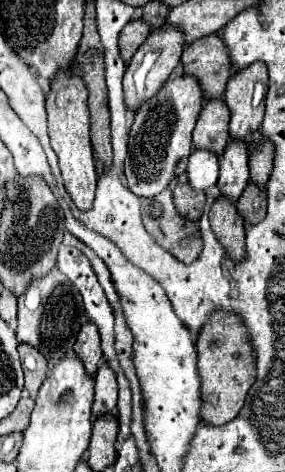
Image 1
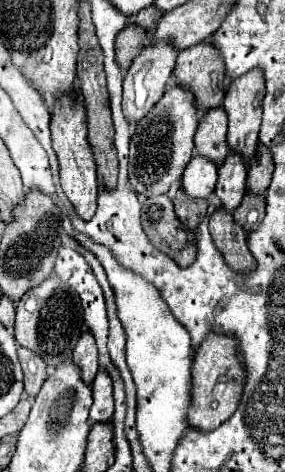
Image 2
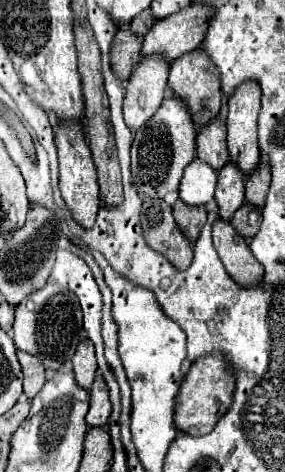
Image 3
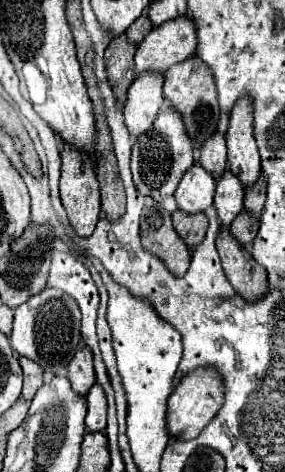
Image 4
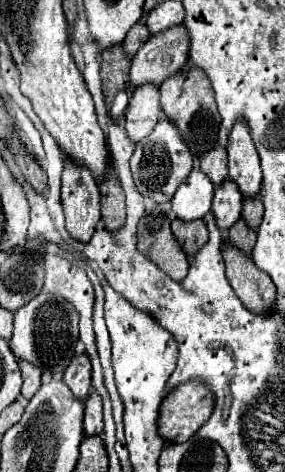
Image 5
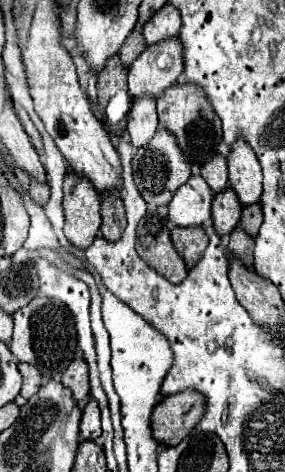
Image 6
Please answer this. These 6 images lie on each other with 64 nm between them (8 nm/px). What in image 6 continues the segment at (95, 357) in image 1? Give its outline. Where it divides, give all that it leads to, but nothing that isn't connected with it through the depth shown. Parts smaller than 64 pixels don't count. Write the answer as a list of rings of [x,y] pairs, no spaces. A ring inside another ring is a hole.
[[[82,358],[74,360],[74,362],[68,366],[68,370],[62,374],[62,384],[72,390],[72,396],[74,396],[78,402],[88,396],[88,392],[90,392],[88,366],[86,366],[86,362],[84,362]]]

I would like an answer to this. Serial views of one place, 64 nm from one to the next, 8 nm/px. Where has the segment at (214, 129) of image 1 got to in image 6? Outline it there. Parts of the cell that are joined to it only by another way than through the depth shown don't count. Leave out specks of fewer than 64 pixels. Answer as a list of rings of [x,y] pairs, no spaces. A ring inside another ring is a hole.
[[[218,154],[214,156],[208,164],[202,166],[200,176],[208,182],[208,186],[212,188],[214,194],[220,194],[228,188],[228,168],[226,168],[226,160]]]

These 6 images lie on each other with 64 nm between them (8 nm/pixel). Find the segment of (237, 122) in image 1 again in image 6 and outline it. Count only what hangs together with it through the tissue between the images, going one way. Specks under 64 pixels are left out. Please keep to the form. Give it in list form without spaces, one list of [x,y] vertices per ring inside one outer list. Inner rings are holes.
[[[238,140],[232,146],[232,152],[228,156],[228,174],[230,174],[230,188],[236,192],[242,206],[252,206],[260,202],[262,170],[254,150],[244,140]]]

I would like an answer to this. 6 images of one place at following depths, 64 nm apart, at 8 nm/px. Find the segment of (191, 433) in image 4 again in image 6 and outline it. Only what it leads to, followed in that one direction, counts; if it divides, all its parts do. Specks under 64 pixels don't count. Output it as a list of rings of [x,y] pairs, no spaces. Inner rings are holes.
[[[184,390],[162,398],[152,412],[152,436],[162,446],[176,446],[204,414],[204,396]]]

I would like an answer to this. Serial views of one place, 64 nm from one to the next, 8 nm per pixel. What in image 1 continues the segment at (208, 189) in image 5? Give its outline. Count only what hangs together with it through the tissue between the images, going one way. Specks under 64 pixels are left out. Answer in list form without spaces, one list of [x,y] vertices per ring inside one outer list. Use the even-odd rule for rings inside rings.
[[[194,150],[188,158],[186,174],[192,190],[206,192],[218,180],[218,156],[206,150]]]

